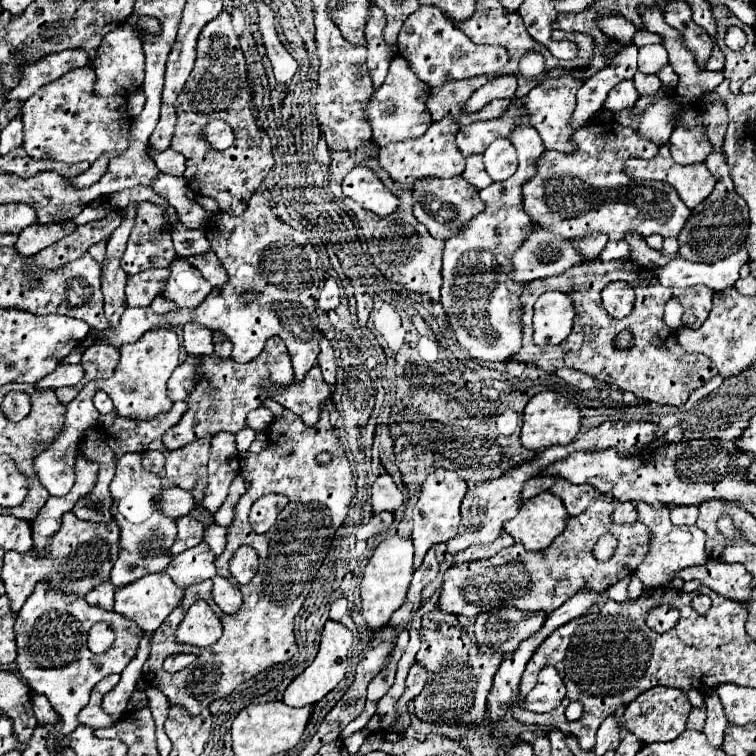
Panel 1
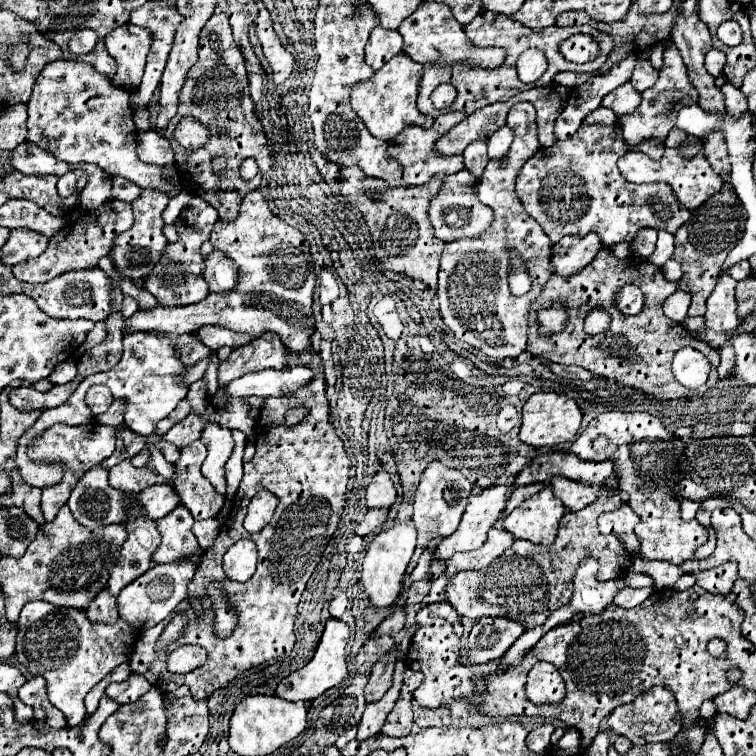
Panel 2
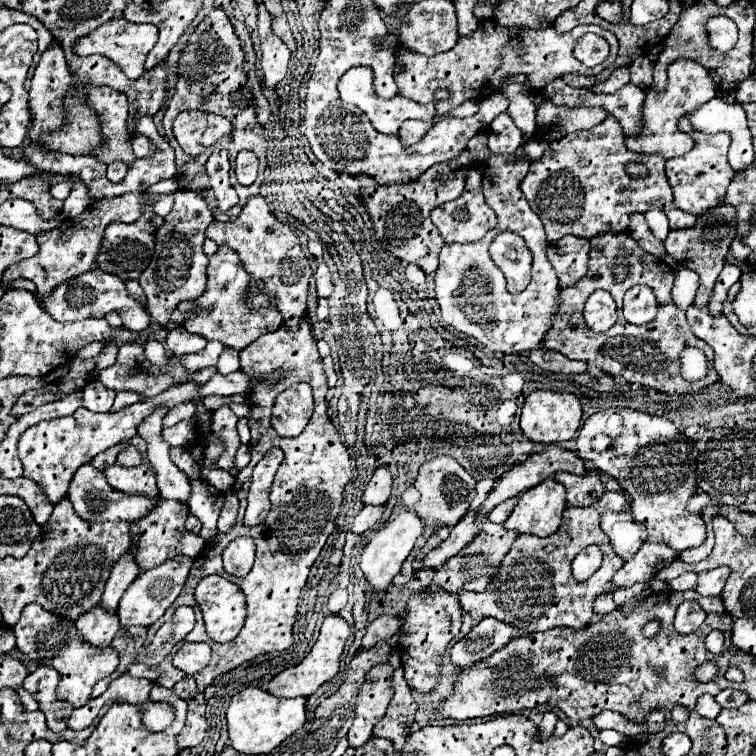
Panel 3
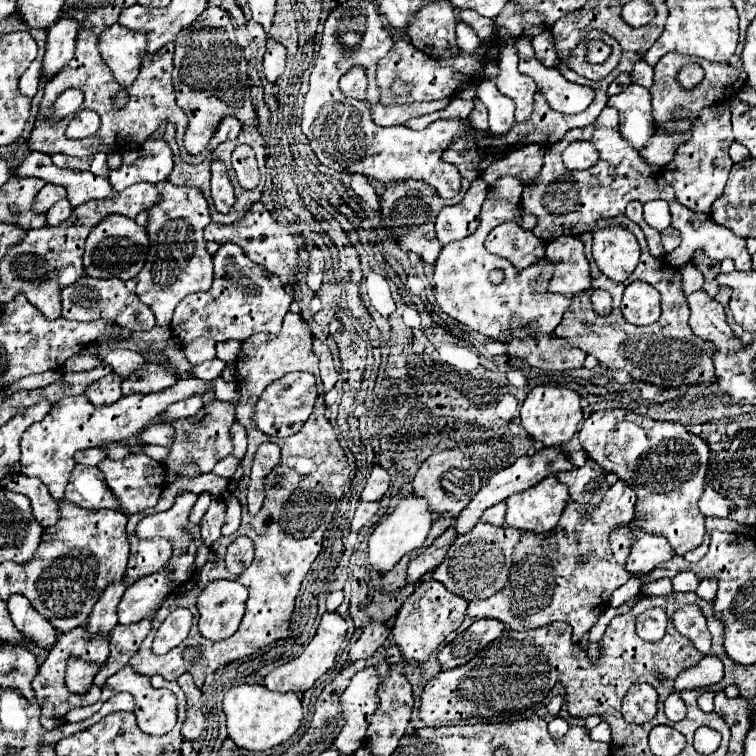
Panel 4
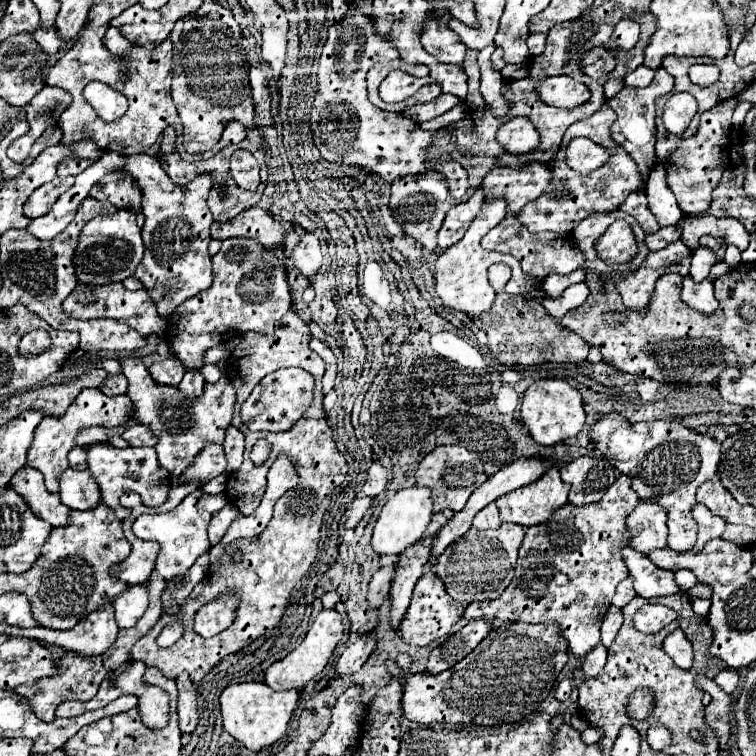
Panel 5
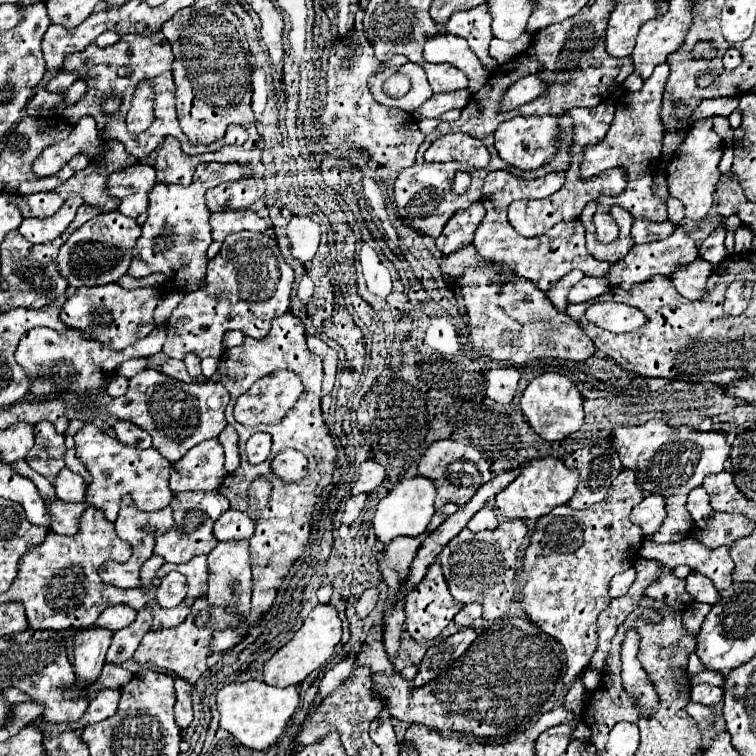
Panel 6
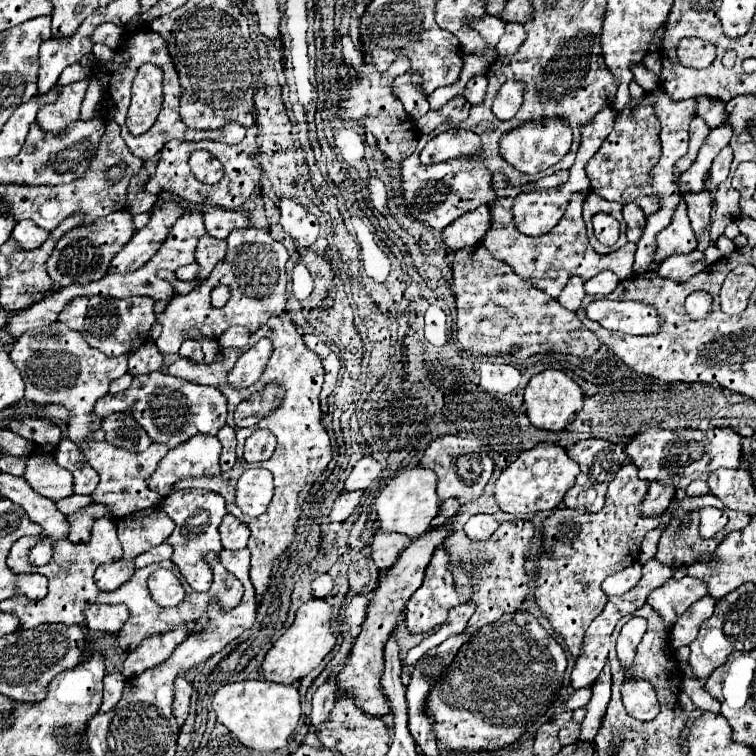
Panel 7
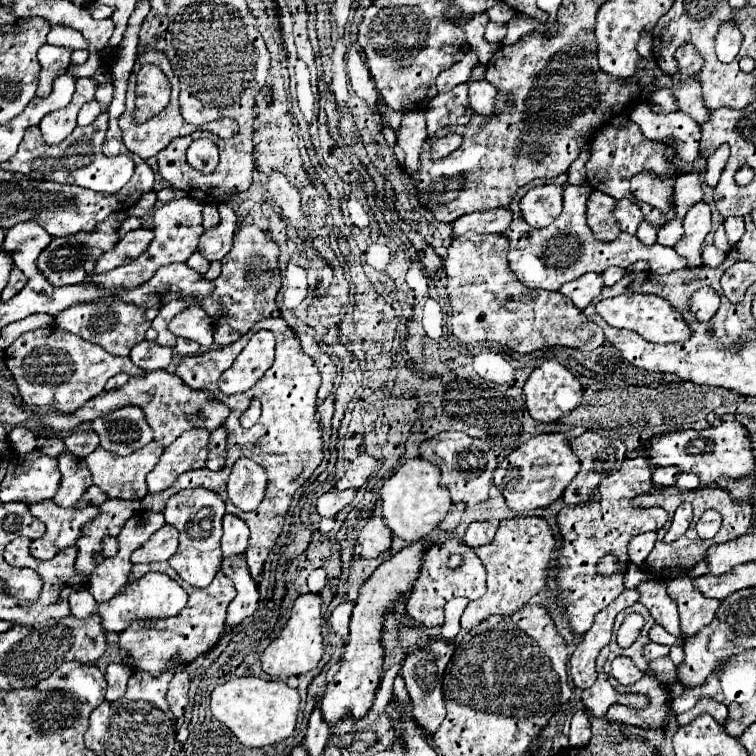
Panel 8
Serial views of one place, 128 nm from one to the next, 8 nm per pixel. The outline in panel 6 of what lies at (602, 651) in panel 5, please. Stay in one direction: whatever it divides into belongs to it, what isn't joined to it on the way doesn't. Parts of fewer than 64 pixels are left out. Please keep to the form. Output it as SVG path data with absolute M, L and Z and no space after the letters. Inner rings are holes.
M590 668L590 670L584 670L580 678L582 678L582 684L584 684L588 690L594 690L594 688L598 688L598 684L600 684L600 680L602 680L602 674L600 674L598 670Z

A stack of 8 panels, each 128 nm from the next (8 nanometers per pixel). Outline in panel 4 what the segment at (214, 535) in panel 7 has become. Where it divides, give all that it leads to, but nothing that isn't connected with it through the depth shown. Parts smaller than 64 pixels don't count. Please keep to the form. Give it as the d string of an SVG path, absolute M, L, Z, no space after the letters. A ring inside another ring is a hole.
M184 490L176 496L176 504L162 512L160 516L148 516L144 518L136 532L138 532L138 538L152 538L152 536L162 536L162 538L168 538L172 544L174 544L174 554L168 562L168 570L172 570L172 574L176 574L176 586L178 582L184 582L184 578L188 578L188 574L192 574L194 570L194 554L196 554L196 548L202 544L202 538L200 538L200 526L192 526L192 522L188 522L188 514L192 510L192 506L196 504L196 494Z

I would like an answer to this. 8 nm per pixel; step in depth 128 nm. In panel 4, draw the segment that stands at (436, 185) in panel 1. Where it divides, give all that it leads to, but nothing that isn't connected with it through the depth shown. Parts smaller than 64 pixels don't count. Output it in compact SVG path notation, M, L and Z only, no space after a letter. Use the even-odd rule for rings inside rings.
M476 178L470 184L470 190L456 206L442 208L436 216L436 236L440 244L468 238L480 226L480 208L486 198L488 186L482 178Z

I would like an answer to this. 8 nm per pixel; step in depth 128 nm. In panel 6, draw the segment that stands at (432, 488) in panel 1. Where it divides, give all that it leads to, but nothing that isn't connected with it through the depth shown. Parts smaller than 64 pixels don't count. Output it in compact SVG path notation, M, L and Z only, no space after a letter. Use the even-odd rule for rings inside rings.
M438 440L434 442L426 454L422 456L420 464L418 464L418 474L426 476L434 482L436 486L436 508L454 502L458 506L464 506L474 494L476 490L486 484L492 478L490 472L490 464L480 456L478 450L474 450L472 446L466 446L462 442L454 442L454 440Z

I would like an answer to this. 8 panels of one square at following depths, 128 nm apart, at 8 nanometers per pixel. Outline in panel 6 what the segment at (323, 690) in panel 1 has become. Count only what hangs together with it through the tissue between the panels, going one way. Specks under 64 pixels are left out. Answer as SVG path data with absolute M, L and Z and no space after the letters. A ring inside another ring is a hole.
M330 604L316 606L306 618L304 626L296 632L296 636L264 664L264 682L278 688L300 684L310 672L326 664L326 660L334 652L334 646L340 642L340 638L342 638L342 622L338 618L336 608Z

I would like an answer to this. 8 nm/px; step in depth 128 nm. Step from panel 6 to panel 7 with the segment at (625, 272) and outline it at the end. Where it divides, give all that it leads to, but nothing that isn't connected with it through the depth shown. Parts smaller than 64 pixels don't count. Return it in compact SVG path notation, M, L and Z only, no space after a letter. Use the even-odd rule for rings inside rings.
M684 200L680 202L674 220L668 228L664 228L658 236L656 236L656 252L654 258L648 266L648 270L658 270L660 264L672 256L672 254L688 254L698 246L698 240L694 236L694 230L690 226L690 220L686 216L686 208L684 208Z

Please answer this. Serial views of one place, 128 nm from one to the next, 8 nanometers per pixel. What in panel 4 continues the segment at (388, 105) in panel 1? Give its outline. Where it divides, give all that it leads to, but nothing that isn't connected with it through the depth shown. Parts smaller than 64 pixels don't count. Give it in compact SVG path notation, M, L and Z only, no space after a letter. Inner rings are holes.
M356 66L352 70L348 70L342 78L340 78L340 90L344 96L356 98L356 100L366 100L366 68ZM438 100L438 102L412 102L412 104L372 104L370 112L372 112L372 120L378 126L396 126L396 124L404 124L406 120L414 118L414 116L424 116L436 110L442 110L450 100Z

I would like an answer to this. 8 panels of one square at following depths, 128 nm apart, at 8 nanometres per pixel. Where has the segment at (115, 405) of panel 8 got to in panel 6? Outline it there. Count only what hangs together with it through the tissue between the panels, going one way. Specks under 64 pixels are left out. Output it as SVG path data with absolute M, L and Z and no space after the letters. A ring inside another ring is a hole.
M142 370L140 374L132 376L128 392L120 398L114 398L108 406L108 412L116 414L122 420L130 420L132 424L144 428L152 440L154 448L170 462L178 462L192 446L208 440L218 438L218 434L226 428L224 410L228 406L230 394L220 382L206 382L206 384L186 384L158 370Z

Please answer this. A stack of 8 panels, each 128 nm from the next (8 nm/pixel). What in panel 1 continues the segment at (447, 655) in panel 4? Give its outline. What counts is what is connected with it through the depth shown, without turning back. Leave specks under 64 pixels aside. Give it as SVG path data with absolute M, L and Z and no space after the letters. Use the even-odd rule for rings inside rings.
M514 606L488 610L476 618L474 636L480 646L512 654L522 640L530 638L544 626L546 614L524 614Z

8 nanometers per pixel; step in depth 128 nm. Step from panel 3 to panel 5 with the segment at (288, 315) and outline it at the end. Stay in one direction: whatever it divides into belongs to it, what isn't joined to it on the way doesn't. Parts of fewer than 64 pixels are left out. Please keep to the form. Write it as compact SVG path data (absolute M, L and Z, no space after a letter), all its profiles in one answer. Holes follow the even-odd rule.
M252 206L244 212L240 212L230 222L214 222L210 226L210 236L214 240L226 240L226 238L252 238L264 246L264 250L274 252L276 248L284 246L284 226L276 222L268 212L264 212L260 206Z

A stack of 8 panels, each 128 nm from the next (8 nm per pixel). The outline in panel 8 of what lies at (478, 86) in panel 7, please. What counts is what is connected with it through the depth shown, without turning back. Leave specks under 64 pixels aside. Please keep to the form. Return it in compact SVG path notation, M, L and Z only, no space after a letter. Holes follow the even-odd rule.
M476 80L468 88L470 106L478 114L492 114L494 112L494 96L496 96L496 88L486 80Z

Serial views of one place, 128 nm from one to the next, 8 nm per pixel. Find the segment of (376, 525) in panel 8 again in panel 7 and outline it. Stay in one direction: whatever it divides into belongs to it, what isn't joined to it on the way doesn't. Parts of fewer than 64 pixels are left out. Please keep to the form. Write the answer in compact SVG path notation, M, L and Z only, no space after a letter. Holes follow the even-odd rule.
M376 532L372 538L372 560L376 562L378 570L384 572L390 566L394 566L398 556L410 542L412 540L404 534L400 536L400 534L390 534L390 532Z

